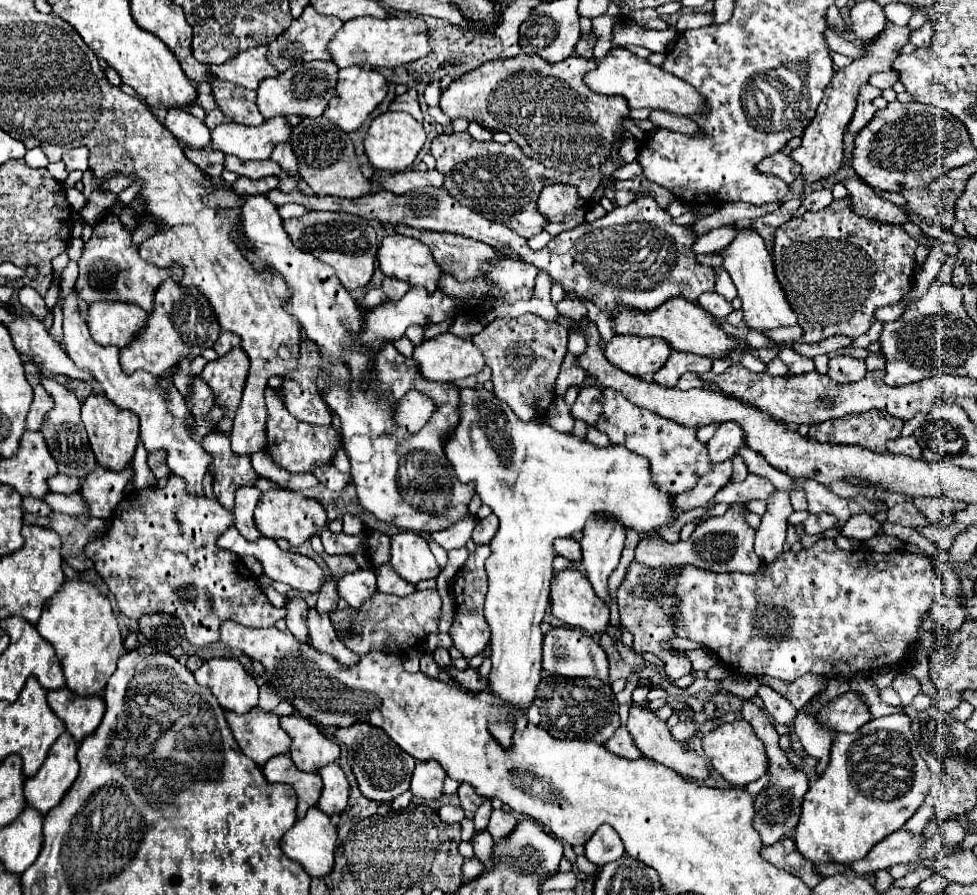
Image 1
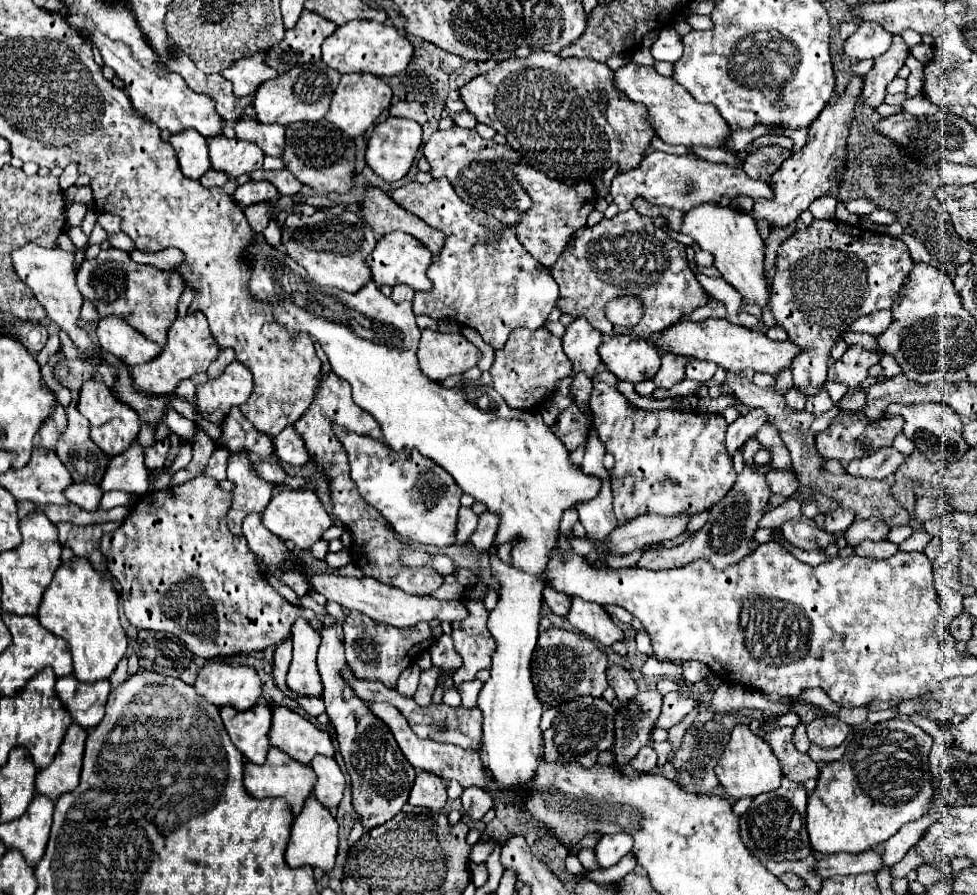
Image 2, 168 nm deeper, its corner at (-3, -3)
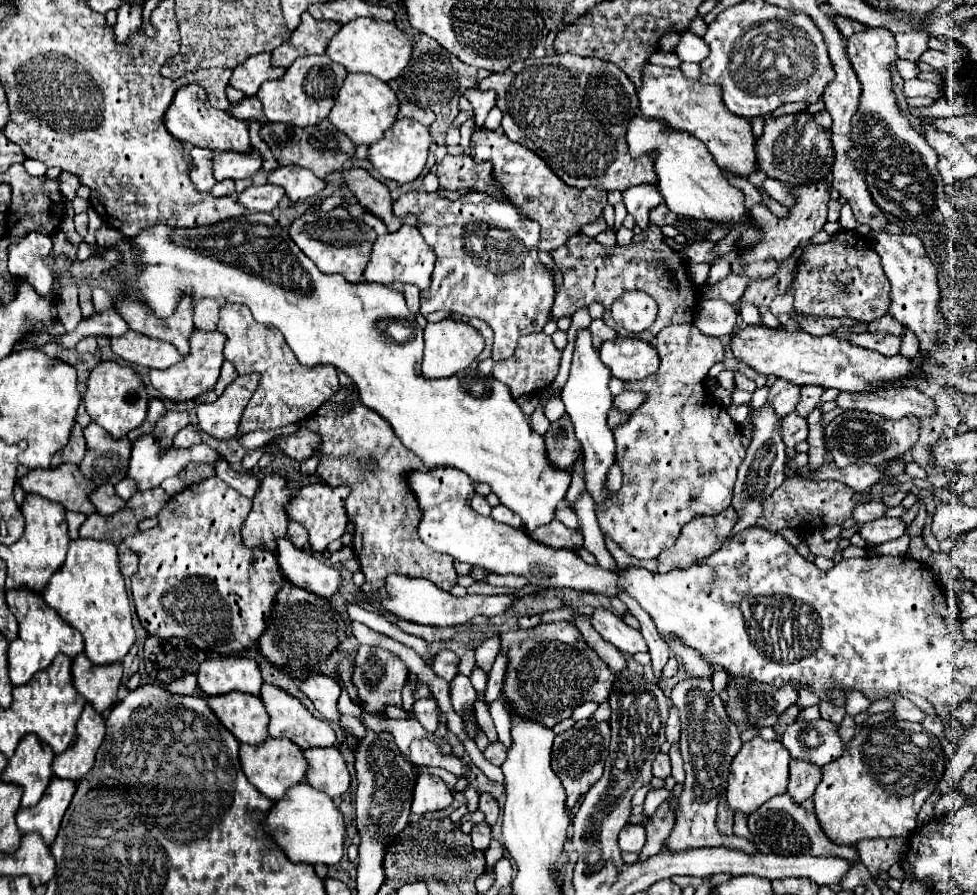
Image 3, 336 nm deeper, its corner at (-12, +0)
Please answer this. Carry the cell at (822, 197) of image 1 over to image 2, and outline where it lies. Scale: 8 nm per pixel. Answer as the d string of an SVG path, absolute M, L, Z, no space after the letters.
M826 194L826 196L818 198L818 202L810 204L810 212L814 214L814 218L822 218L822 220L828 218L828 220L832 220L834 214L836 214L836 204L838 204L838 200L834 196Z

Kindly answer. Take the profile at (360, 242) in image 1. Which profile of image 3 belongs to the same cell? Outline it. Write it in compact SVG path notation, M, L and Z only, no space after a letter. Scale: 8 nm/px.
M335 207L329 213L305 213L293 221L289 235L297 247L319 267L319 271L327 275L339 273L349 283L363 281L363 269L371 255L371 245L377 239L377 233L361 219L353 219L345 207Z

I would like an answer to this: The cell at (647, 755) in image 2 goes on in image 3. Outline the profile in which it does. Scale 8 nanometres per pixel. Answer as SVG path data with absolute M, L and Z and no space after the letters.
M659 753L653 761L653 775L659 777L659 779L667 779L671 775L671 759L669 755L663 755Z

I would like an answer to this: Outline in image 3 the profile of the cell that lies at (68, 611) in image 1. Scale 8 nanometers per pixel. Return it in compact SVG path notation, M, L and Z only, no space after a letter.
M81 537L69 541L67 559L63 567L51 577L51 583L47 583L43 599L61 615L61 619L81 631L85 639L85 655L95 665L123 661L135 641L135 631L131 625L131 607L125 579L119 571L119 553L113 543Z

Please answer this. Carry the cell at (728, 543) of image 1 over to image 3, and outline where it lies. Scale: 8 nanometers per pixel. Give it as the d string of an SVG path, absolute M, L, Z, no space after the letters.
M765 403L759 409L751 409L749 421L753 425L753 435L751 435L751 445L747 449L747 457L739 465L735 481L733 507L739 513L739 521L733 527L731 535L737 535L739 531L755 525L757 517L763 513L761 501L767 499L785 479L785 443L781 439L781 419L775 415L775 411L771 411L771 403Z

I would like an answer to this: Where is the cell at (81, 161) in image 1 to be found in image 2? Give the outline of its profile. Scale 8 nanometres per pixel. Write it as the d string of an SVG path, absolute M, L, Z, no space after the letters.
M76 164L66 166L64 172L62 172L62 176L60 176L60 188L66 190L68 186L72 186L76 182L76 178L78 178L78 166Z

